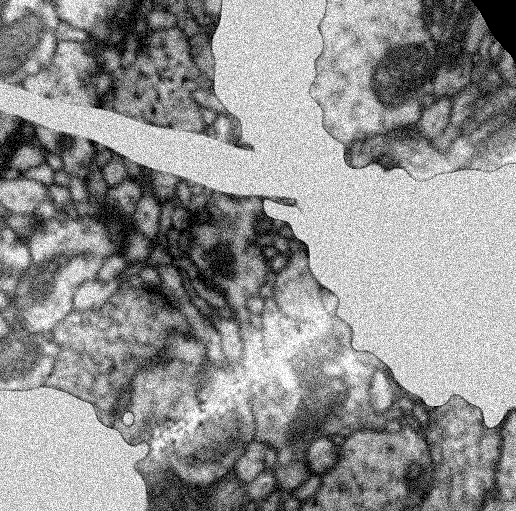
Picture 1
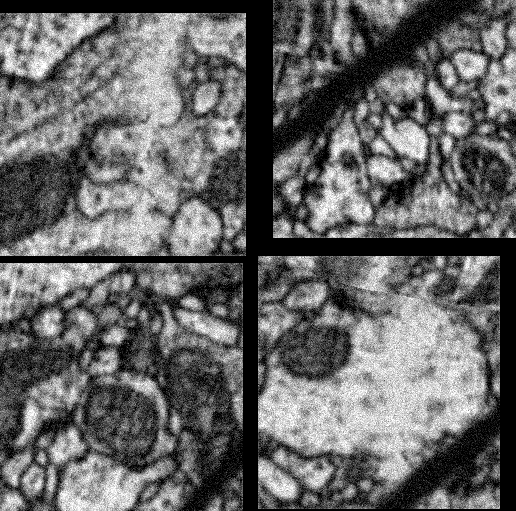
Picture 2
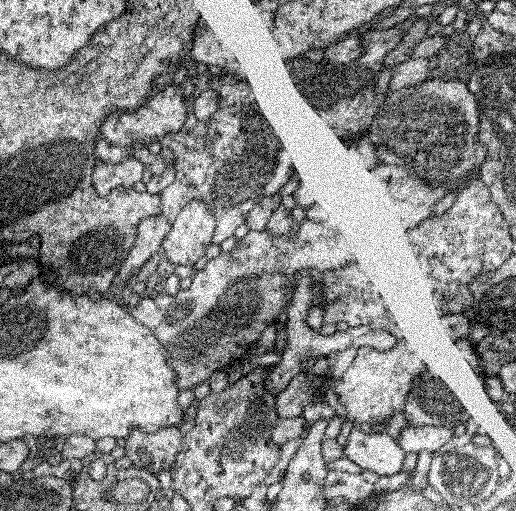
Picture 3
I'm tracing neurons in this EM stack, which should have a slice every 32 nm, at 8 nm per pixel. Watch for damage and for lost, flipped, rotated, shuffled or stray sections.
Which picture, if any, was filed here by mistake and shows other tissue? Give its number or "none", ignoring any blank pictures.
none

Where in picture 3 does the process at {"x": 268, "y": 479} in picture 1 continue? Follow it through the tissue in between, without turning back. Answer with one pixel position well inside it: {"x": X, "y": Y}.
{"x": 431, "y": 46}

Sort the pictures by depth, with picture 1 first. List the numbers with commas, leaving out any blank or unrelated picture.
1, 2, 3

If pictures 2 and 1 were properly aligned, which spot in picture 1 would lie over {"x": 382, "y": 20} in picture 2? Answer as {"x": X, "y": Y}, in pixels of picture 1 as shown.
{"x": 148, "y": 314}

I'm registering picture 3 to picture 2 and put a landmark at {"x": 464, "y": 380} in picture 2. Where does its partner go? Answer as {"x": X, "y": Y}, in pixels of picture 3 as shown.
{"x": 157, "y": 391}

